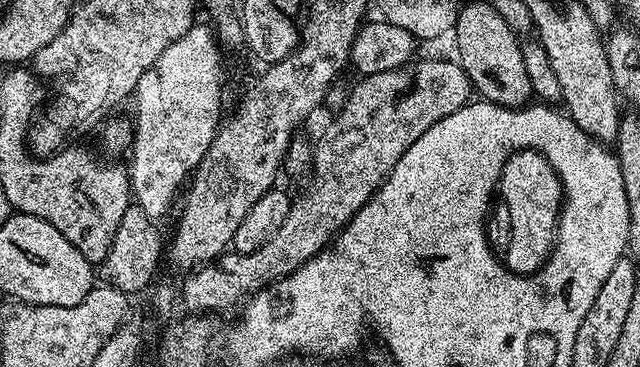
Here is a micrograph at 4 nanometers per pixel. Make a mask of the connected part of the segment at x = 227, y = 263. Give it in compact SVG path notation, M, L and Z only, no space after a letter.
M420 60L412 67L392 69L391 71L379 71L378 73L366 73L360 78L361 82L350 91L349 98L346 99L345 106L341 109L341 114L326 127L325 134L318 139L317 145L315 141L315 144L312 146L313 164L311 166L311 174L313 173L313 182L306 187L305 194L303 194L298 201L296 198L296 200L290 204L287 223L283 223L283 227L279 227L279 231L275 231L275 235L271 235L271 239L267 239L267 243L263 247L259 247L259 251L255 251L254 253L226 251L222 253L220 257L216 257L214 261L192 270L192 272L186 276L189 278L185 281L185 293L183 289L183 303L185 299L185 305L189 308L186 310L192 311L197 315L204 314L206 311L217 311L213 309L235 308L234 310L236 310L242 302L259 292L260 289L266 288L272 281L277 281L281 277L286 277L294 273L300 265L307 263L316 253L320 253L322 249L326 248L329 242L344 229L345 224L353 220L353 216L373 197L373 192L383 184L385 176L395 167L395 163L399 163L399 159L403 159L403 151L407 151L407 147L411 147L411 143L415 143L415 139L419 139L419 135L423 135L423 131L427 131L427 127L435 127L435 123L439 123L439 119L443 119L447 115L455 115L455 111L459 111L459 107L469 104L471 98L474 96L475 90L473 85L469 82L469 76L467 76L463 71L463 67L456 60L419 61Z

